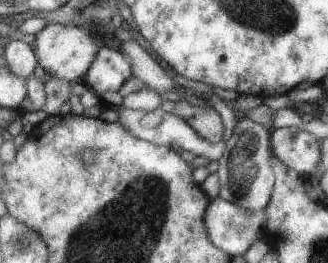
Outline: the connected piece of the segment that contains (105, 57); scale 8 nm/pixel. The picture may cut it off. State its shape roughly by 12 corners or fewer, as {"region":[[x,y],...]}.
{"region":[[102,46],[81,81],[101,96],[131,77],[121,52]]}

